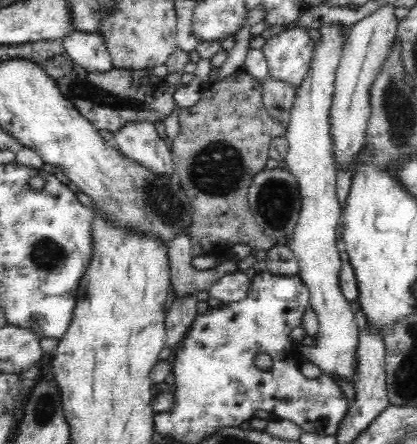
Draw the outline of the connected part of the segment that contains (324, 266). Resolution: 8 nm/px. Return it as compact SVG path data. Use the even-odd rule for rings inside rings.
M332 25L320 31L322 39L316 43L311 65L303 79L295 106L287 123L285 137L288 140L288 152L285 157L287 168L297 179L301 210L295 225L292 241L287 245L295 253L299 263L299 278L309 289L310 306L317 313L319 328L316 347L307 351L307 359L318 366L324 374L340 375L348 381L354 381L354 353L358 345L356 329L350 329L354 312L350 310L349 301L338 286L338 274L341 263L336 249L336 225L341 210L336 196L336 168L334 167L333 147L330 133L330 109L334 99L334 76L344 45L340 25Z

